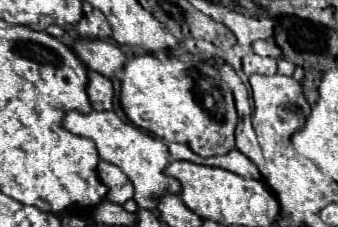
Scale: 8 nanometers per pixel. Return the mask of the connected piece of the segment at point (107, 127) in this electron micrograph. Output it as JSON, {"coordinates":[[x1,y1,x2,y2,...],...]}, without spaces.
{"coordinates":[[97,109,67,111,63,115,63,123,61,125,69,133,75,133,75,135,91,139,93,145,95,145,97,155,123,173,123,177,133,185,133,199,131,201,139,209,153,211,159,197,163,197,165,193,173,193,173,195,177,193,177,189,179,189,177,181,161,173,161,167,169,159,167,145,161,139,141,131,139,127,135,127,131,123,119,121,119,117,113,111,97,111]]}

